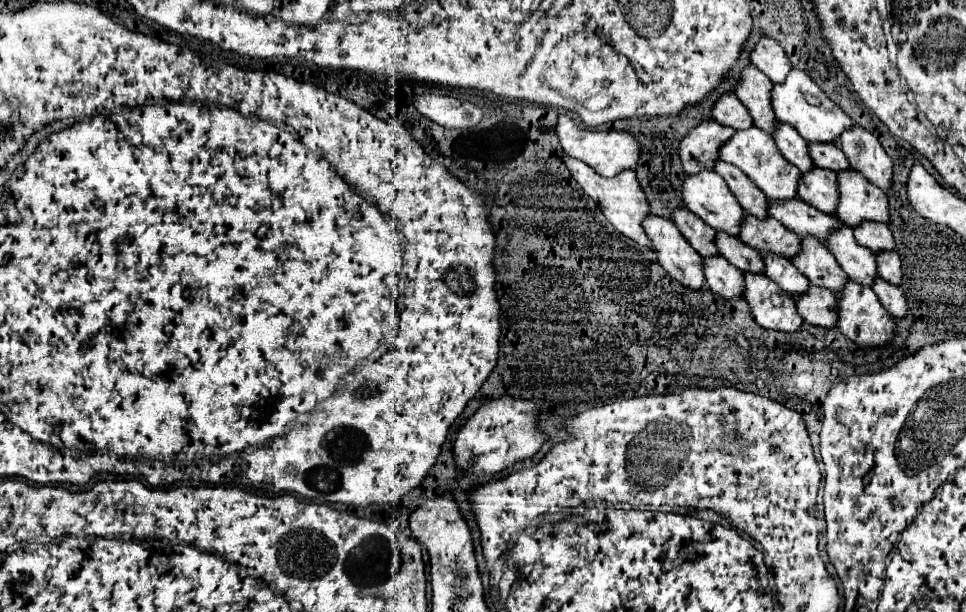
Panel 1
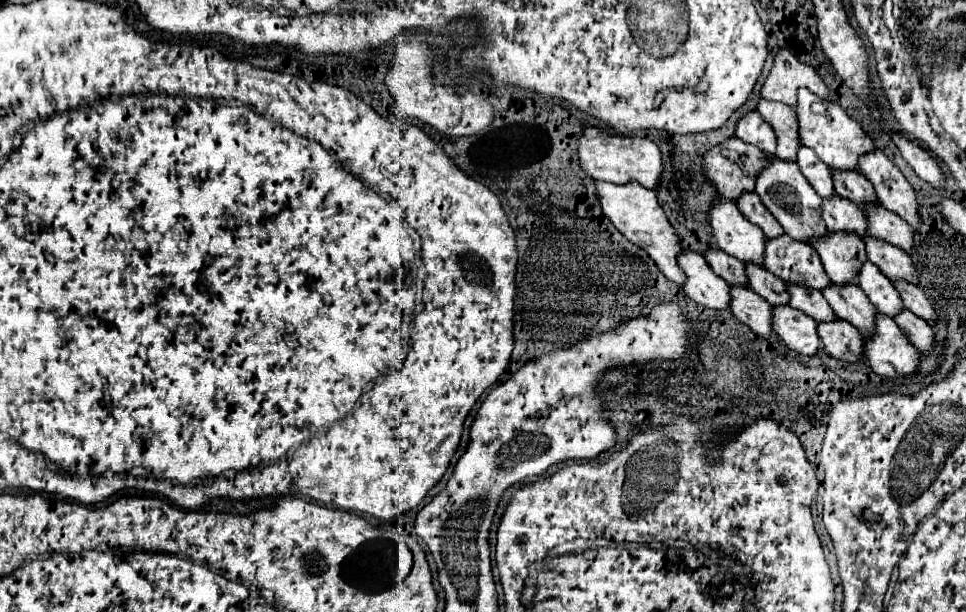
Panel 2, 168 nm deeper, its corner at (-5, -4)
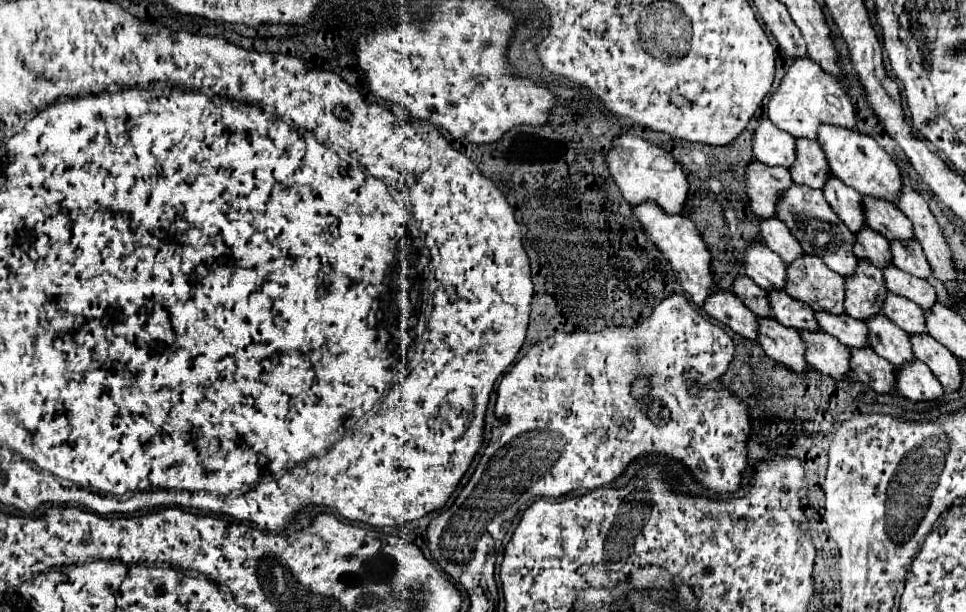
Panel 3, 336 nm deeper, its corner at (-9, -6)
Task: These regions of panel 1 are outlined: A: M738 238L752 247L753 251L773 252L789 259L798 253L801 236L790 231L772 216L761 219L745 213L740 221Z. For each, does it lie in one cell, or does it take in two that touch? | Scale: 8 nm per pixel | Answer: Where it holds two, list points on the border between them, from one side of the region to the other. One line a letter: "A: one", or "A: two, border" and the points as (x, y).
A: one

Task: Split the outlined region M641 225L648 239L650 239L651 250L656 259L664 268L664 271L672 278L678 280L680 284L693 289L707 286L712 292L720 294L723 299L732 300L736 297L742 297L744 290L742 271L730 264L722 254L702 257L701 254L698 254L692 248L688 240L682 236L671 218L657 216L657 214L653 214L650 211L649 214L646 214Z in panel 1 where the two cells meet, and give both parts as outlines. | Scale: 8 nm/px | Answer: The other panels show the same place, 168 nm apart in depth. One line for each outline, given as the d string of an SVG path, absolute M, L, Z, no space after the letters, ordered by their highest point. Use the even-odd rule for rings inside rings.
M650 211L641 225L650 239L651 250L668 275L688 288L706 286L701 254L692 248L671 218Z
M722 254L702 257L706 286L723 299L742 297L744 282L742 271L730 264Z

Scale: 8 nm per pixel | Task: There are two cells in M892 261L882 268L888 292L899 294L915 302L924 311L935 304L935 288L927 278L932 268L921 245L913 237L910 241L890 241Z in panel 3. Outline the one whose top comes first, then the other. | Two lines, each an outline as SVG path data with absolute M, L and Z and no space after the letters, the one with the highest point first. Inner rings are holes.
M914 237L910 241L890 241L890 250L891 262L898 269L923 279L932 274L931 265Z
M892 262L882 268L882 274L888 292L899 294L899 297L908 298L910 302L915 302L924 311L935 304L936 291L927 279L905 273L905 271L893 265Z

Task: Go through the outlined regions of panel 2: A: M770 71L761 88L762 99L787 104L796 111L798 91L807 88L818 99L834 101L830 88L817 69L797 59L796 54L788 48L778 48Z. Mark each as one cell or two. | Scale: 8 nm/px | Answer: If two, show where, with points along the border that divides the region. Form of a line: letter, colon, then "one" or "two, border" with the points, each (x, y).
A: one

